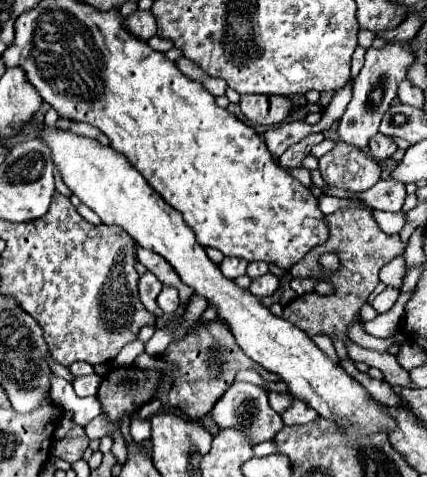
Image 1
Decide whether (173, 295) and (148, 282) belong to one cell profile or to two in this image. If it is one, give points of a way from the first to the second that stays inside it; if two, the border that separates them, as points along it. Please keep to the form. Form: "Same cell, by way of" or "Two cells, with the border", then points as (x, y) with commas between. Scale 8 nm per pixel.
Two cells, with the border (164, 285), (163, 289), (161, 290), (161, 293), (159, 294), (159, 296), (157, 296), (157, 304), (159, 305), (159, 308), (163, 310), (164, 315)

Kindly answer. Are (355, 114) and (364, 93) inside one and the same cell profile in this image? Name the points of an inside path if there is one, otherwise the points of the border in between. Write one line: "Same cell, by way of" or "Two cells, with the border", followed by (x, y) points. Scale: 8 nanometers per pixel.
Same cell, by way of (356, 103)

